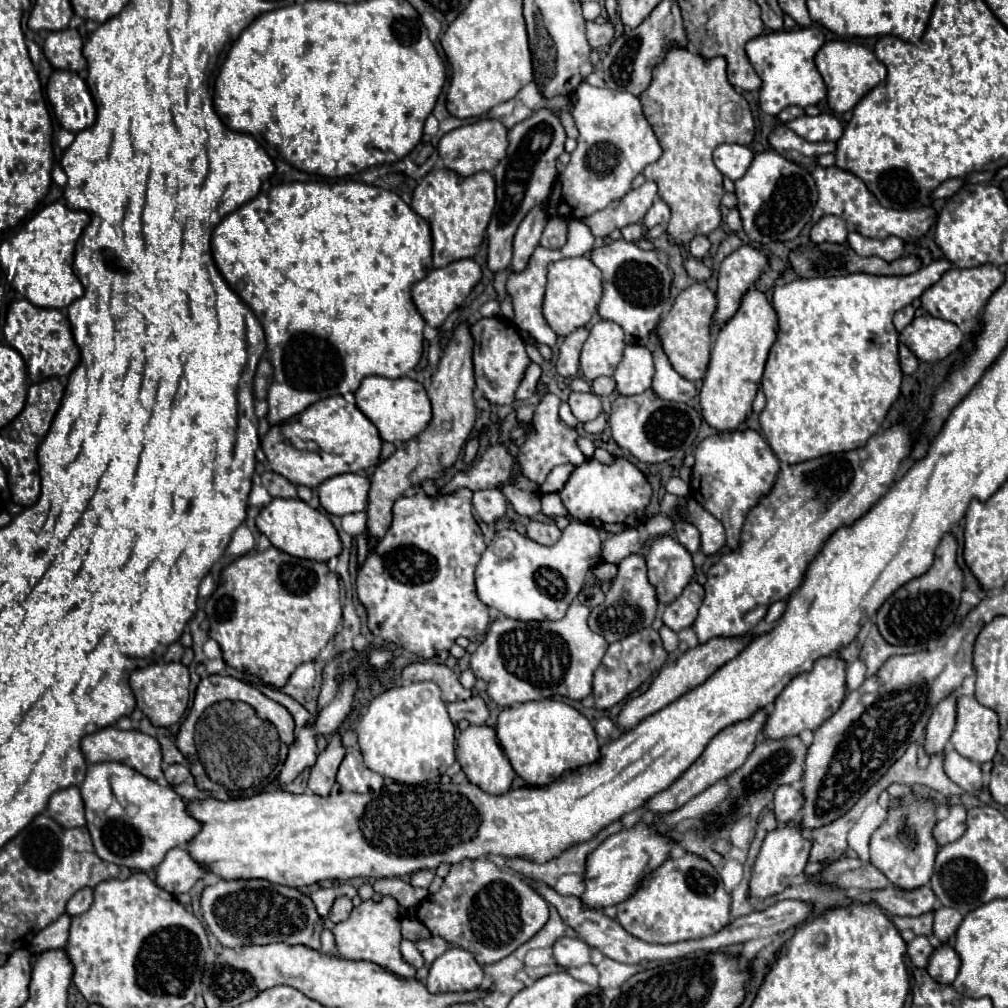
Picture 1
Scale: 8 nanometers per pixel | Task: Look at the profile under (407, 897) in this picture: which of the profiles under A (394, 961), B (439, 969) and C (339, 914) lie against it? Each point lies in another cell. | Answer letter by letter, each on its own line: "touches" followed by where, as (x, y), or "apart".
A: touches (394, 899)
B: apart
C: apart

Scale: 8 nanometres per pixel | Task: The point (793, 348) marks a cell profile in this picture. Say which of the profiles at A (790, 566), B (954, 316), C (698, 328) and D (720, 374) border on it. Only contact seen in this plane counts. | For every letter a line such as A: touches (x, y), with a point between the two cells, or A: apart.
A: touches (829, 453)
B: touches (936, 282)
C: apart
D: touches (773, 343)

